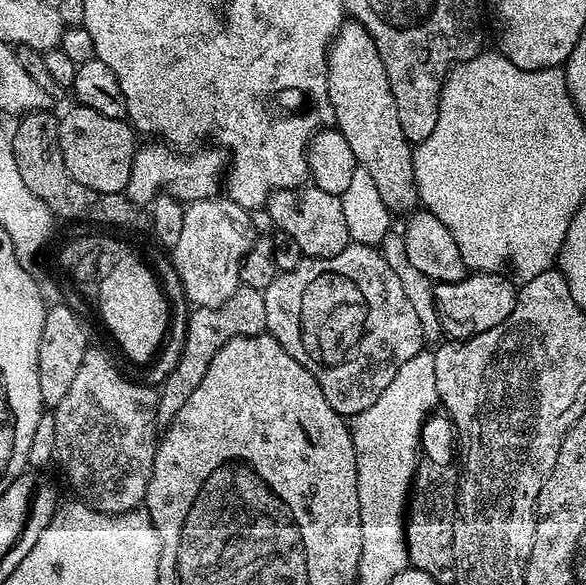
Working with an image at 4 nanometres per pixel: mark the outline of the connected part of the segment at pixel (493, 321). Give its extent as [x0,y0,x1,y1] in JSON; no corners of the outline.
[434,272,518,339]

